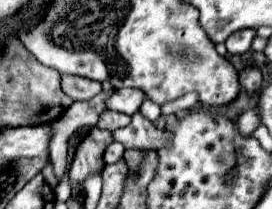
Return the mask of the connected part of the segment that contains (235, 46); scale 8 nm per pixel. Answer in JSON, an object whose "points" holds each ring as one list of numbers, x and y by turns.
{"points":[[242,29,242,31,236,31,236,33,230,35,228,41,226,41,228,53,234,53,234,55,246,53,246,51,252,47,252,39,254,39,254,37,256,37,256,31,254,31,254,29]]}

